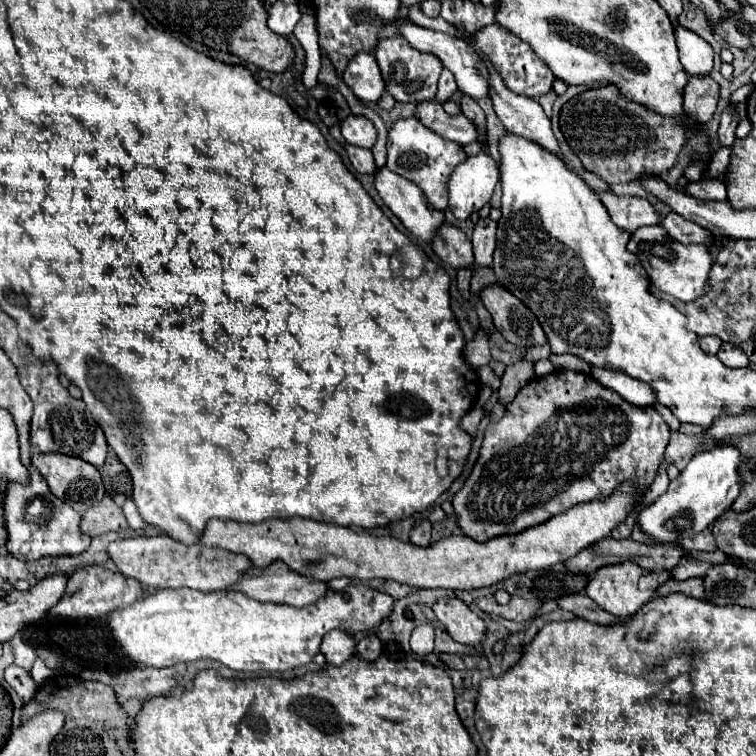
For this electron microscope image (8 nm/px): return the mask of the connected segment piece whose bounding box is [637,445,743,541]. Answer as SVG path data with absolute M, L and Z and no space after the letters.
M733 445L697 453L689 461L689 465L681 471L681 475L669 483L667 493L661 495L651 507L639 513L637 523L647 535L661 541L679 541L701 533L717 517L721 517L721 513L725 513L739 497L743 485L739 465L741 465L741 453Z

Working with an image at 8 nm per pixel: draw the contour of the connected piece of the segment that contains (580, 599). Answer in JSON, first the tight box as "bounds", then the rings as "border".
{"bounds":[557,593,621,625],"border":[[[579,593],[579,595],[567,595],[557,599],[557,605],[565,611],[575,613],[581,619],[587,619],[591,623],[605,623],[605,625],[613,625],[613,623],[621,623],[621,619],[609,615],[607,611],[603,611],[591,597]]]}

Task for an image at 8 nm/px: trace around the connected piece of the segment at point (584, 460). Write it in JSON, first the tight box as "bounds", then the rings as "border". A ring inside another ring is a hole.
{"bounds":[451,371,669,541],"border":[[[553,371],[551,375],[535,377],[519,391],[503,419],[487,427],[479,459],[451,501],[457,525],[467,537],[489,541],[499,535],[513,535],[533,525],[541,525],[577,503],[599,497],[605,499],[623,479],[635,479],[641,485],[651,483],[669,441],[669,433],[667,423],[653,407],[631,405],[619,394],[604,388],[590,374]],[[605,394],[609,395],[606,405],[603,404]]]}

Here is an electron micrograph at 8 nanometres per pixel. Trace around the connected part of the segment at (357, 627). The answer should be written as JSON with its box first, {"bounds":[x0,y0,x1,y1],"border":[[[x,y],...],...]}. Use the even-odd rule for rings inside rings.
{"bounds":[109,585,393,671],"border":[[[349,585],[343,591],[329,591],[323,599],[307,607],[291,605],[261,605],[237,591],[201,593],[195,589],[161,589],[125,609],[109,613],[109,633],[123,655],[137,667],[171,667],[179,661],[215,659],[235,671],[287,671],[309,663],[321,645],[321,639],[331,629],[347,629],[351,633],[367,631],[389,617],[393,599],[367,585]]]}

